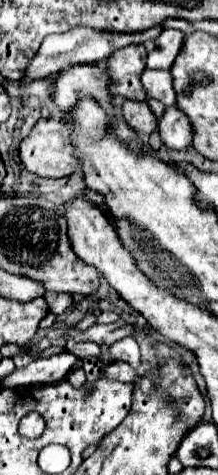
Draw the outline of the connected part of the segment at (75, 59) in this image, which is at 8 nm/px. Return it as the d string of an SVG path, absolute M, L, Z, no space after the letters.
M156 25L146 31L137 33L137 35L125 35L125 33L117 33L117 35L109 33L109 35L107 35L107 33L93 31L93 29L73 29L73 31L63 33L63 35L49 35L49 37L43 41L43 45L41 45L39 53L35 55L35 59L29 63L29 67L27 67L29 73L25 73L25 77L23 77L21 81L29 83L29 81L33 81L33 79L43 79L43 77L47 77L47 75L51 75L51 73L65 71L65 69L69 69L69 67L73 67L73 65L83 65L83 63L101 61L101 59L109 57L113 51L117 51L117 49L129 45L129 43L145 43L145 41L155 40L162 30L161 25Z

